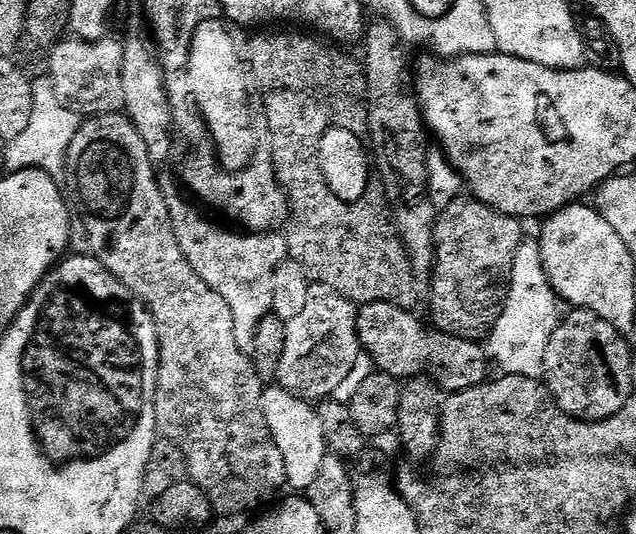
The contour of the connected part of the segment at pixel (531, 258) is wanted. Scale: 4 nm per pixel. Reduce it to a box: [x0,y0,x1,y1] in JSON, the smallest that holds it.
[486,239,562,378]

